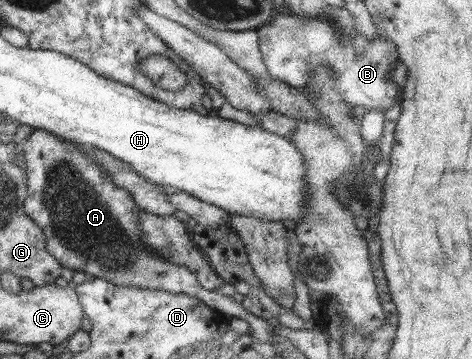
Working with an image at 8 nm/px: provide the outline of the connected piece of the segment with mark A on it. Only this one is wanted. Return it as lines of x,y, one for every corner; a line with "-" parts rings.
34,128
20,145
26,164
25,182
28,184
24,212
30,214
38,226
42,226
42,235
46,234
45,250
50,250
54,259
58,258
58,263
62,262
61,267
106,279
116,286
186,294
207,307
222,311
226,317
248,323
248,335
256,342
272,342
274,329
263,319
244,310
241,303
216,291
204,290
194,274
185,267
163,262
141,250
139,242
142,237
137,226
140,210
128,191
116,187
108,174
104,174
98,164
84,154
84,150
78,150
82,145
38,128

